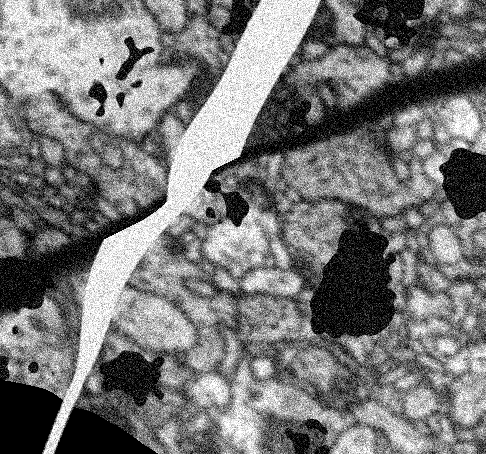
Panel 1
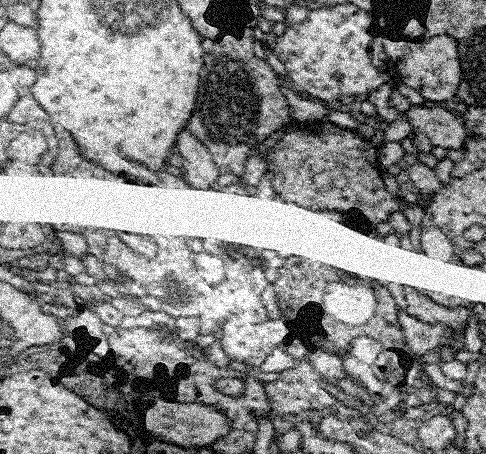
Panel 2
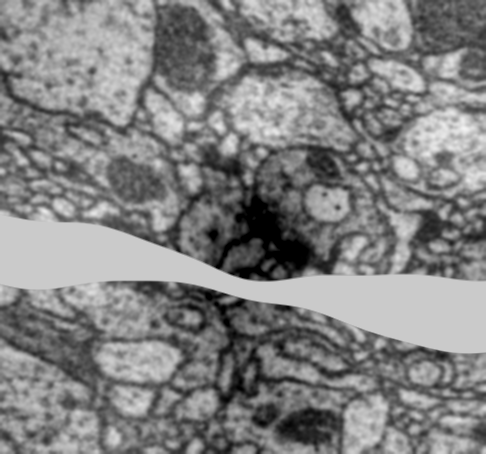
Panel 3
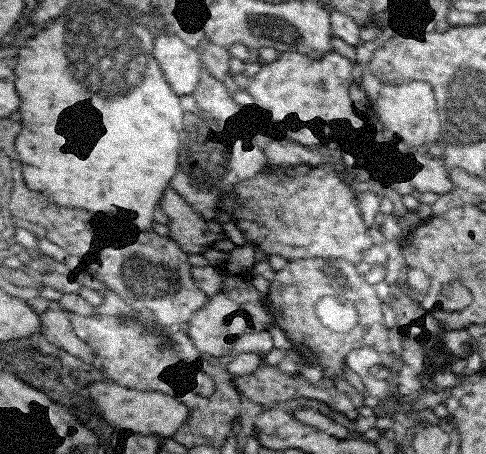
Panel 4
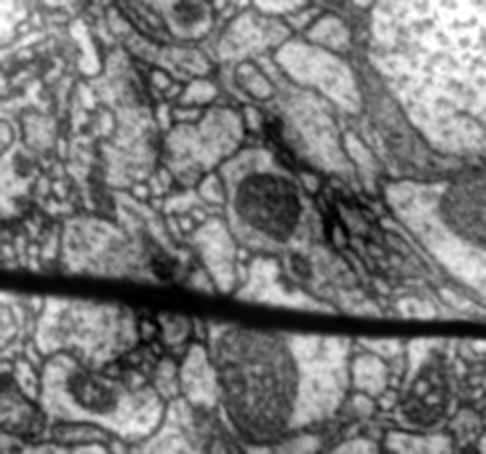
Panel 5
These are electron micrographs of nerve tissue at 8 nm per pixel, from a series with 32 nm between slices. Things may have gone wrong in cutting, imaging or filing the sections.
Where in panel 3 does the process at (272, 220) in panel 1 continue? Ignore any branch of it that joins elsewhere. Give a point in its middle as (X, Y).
(221, 216)

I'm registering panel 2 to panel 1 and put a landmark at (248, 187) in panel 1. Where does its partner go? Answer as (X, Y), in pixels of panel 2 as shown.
(230, 248)

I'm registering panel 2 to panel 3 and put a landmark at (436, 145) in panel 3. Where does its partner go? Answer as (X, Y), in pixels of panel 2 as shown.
(469, 216)

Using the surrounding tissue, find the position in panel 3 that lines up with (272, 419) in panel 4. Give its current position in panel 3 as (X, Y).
(265, 352)

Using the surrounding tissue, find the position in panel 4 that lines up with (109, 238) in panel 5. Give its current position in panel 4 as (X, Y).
(315, 240)

